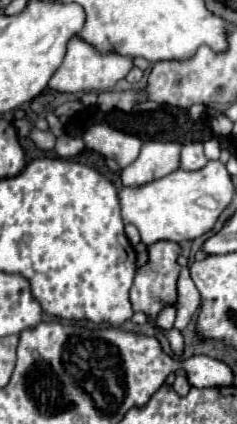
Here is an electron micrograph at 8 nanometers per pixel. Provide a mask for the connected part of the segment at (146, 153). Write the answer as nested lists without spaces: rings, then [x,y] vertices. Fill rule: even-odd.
[[[143,142],[137,160],[121,172],[121,180],[123,184],[147,184],[149,180],[167,176],[179,168],[179,156],[181,144],[177,142]]]

